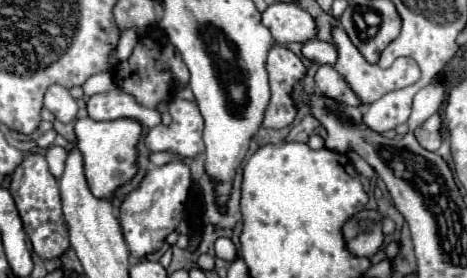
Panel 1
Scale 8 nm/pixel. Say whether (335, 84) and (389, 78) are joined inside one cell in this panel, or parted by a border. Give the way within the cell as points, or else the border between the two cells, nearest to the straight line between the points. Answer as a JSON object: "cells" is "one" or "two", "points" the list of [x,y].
{"cells":"two","points":[[334,65],[335,69],[351,86],[355,95],[361,99],[365,107]]}

